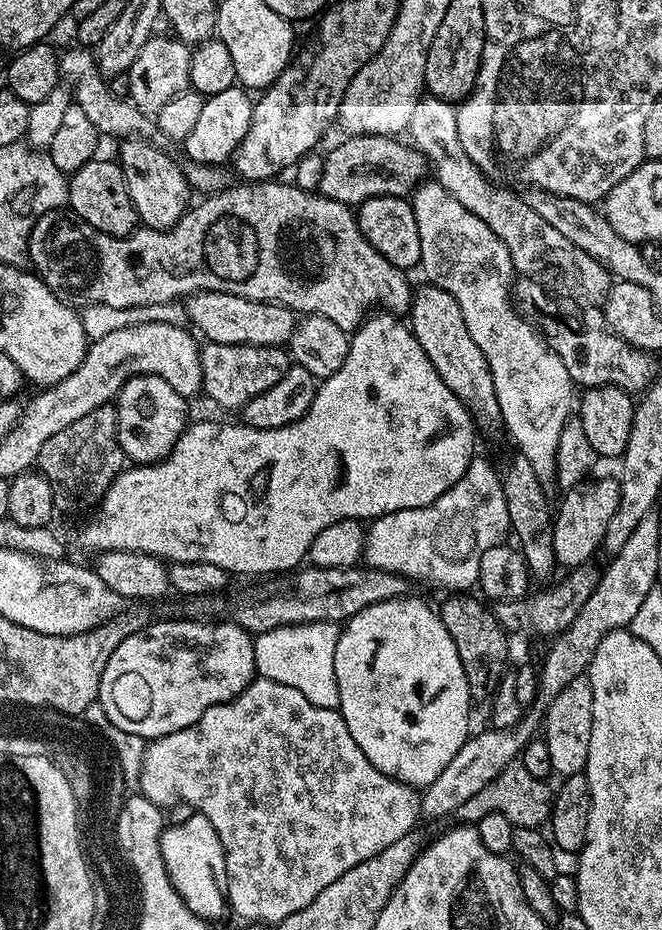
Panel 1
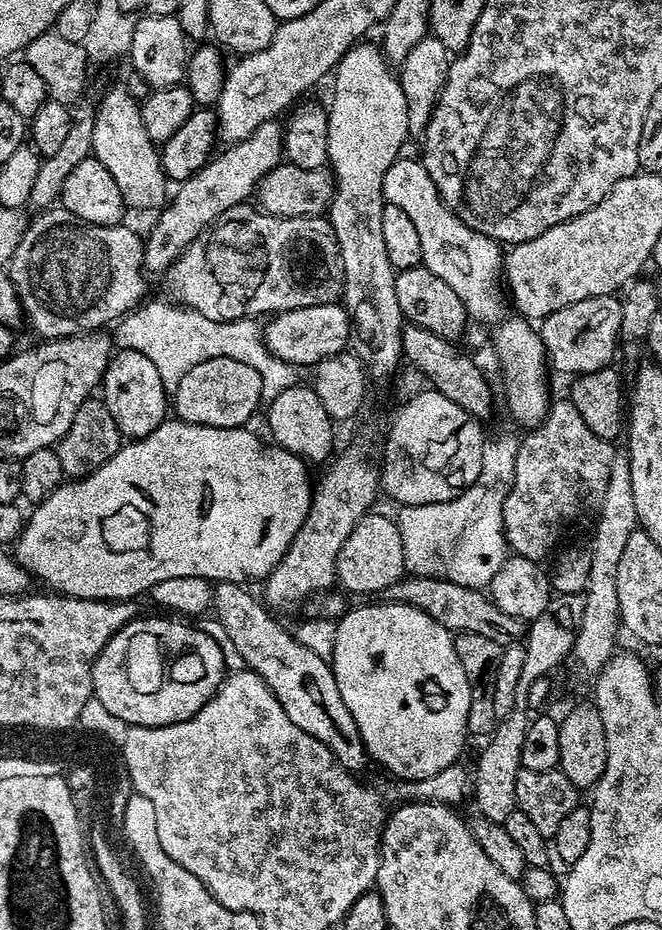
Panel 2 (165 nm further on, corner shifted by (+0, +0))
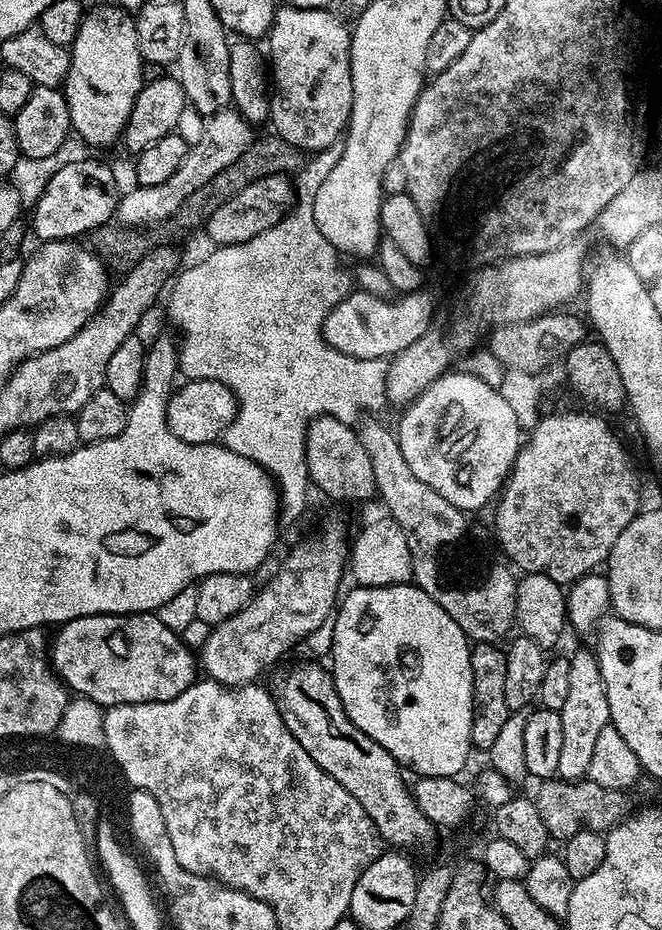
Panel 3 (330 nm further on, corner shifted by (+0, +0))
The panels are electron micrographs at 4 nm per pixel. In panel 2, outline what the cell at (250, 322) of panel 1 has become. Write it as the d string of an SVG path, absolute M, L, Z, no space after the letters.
M340 302L322 306L302 306L294 310L277 312L268 322L268 336L266 332L268 348L287 364L315 366L327 356L336 356L345 351L350 344L352 323L348 321L347 308Z

